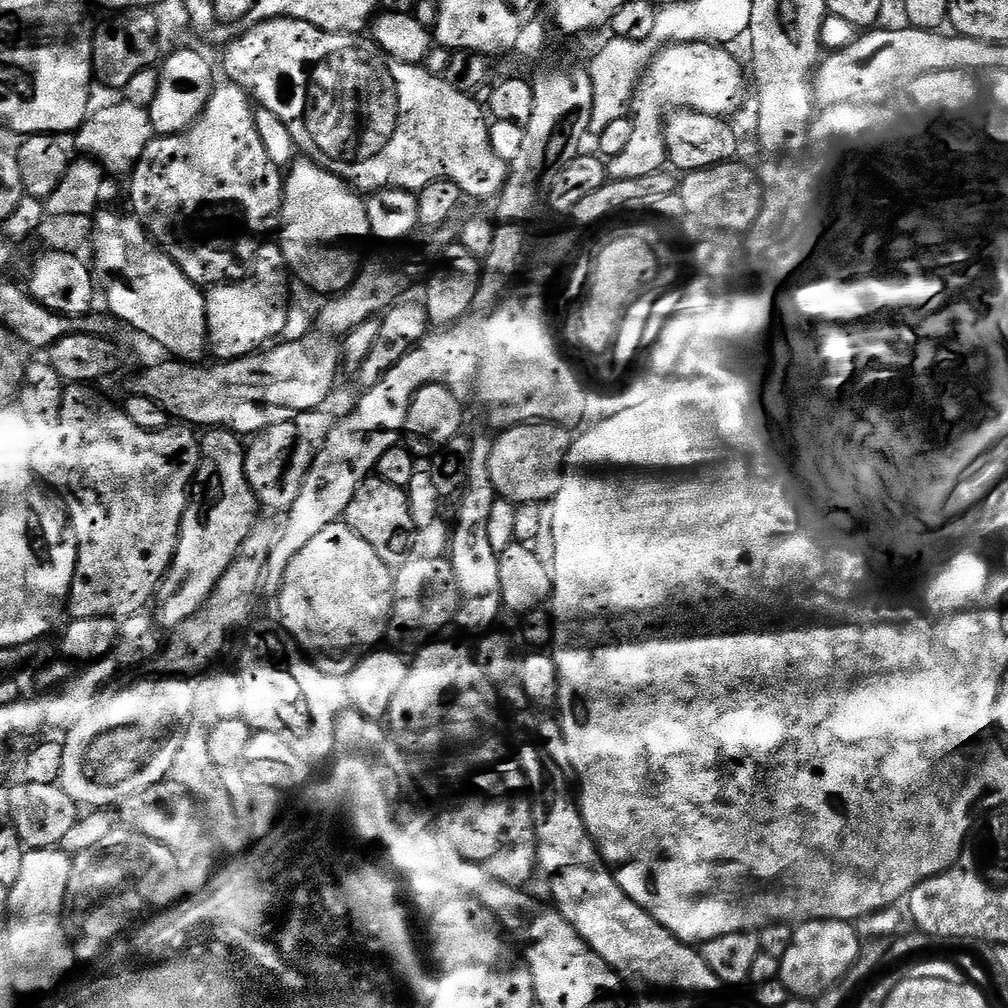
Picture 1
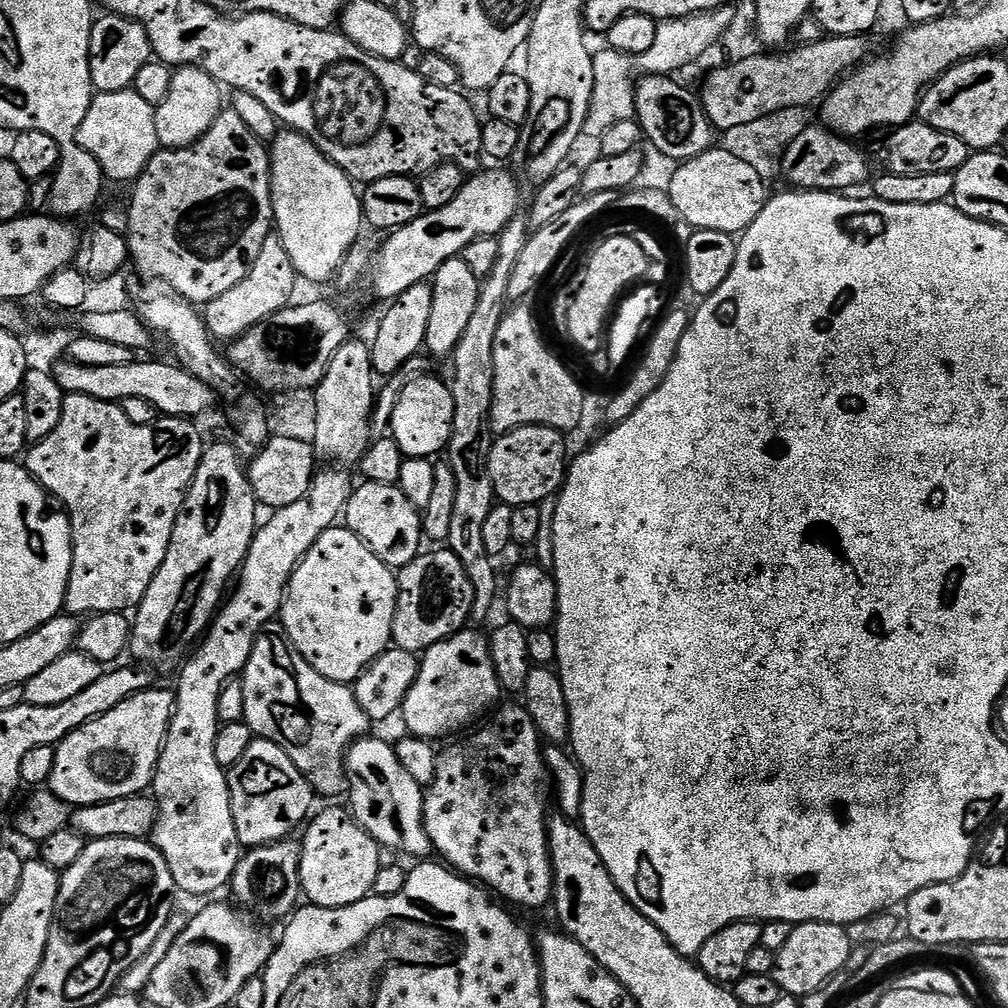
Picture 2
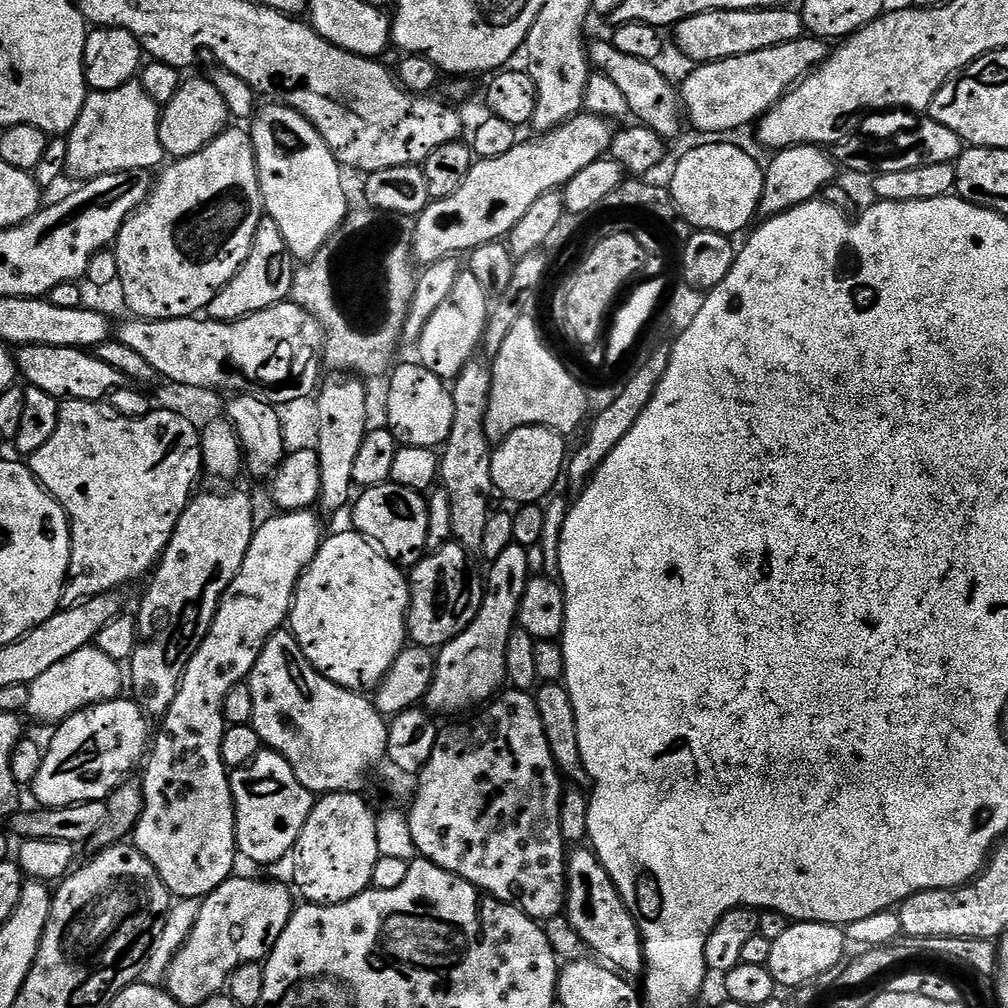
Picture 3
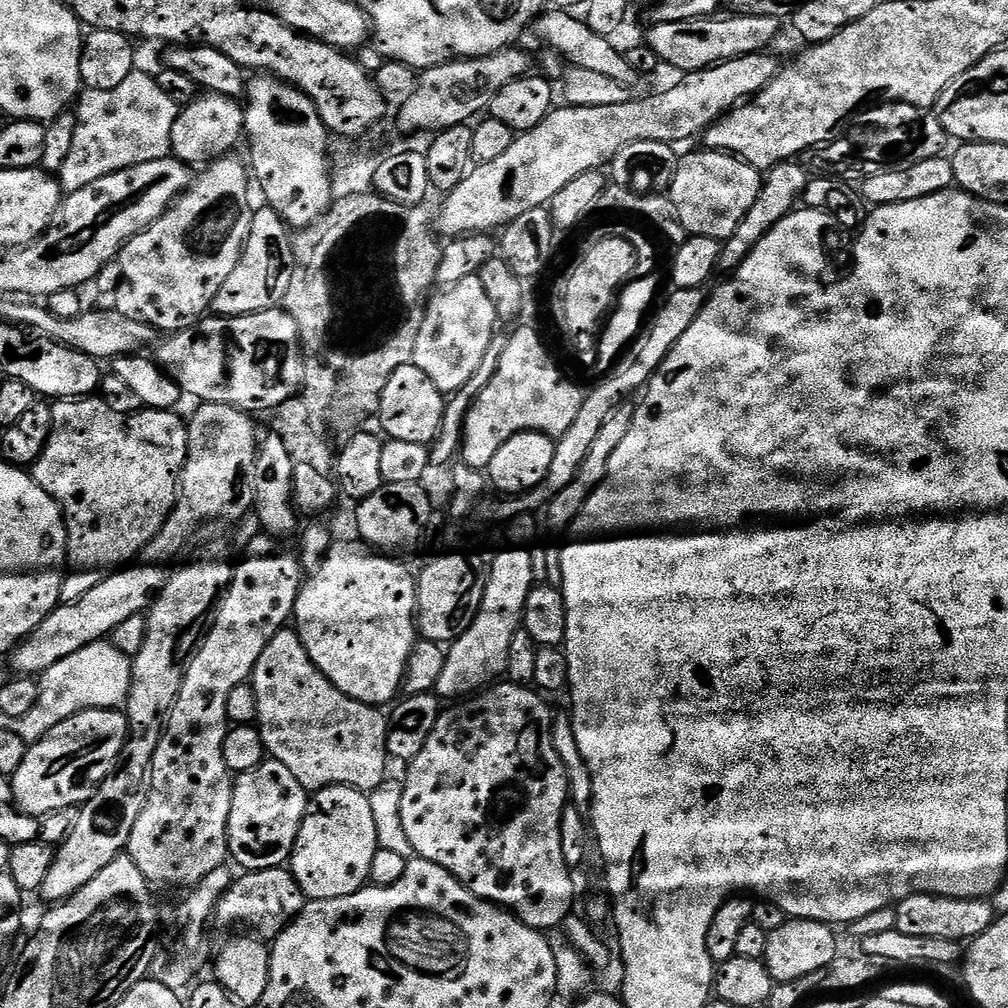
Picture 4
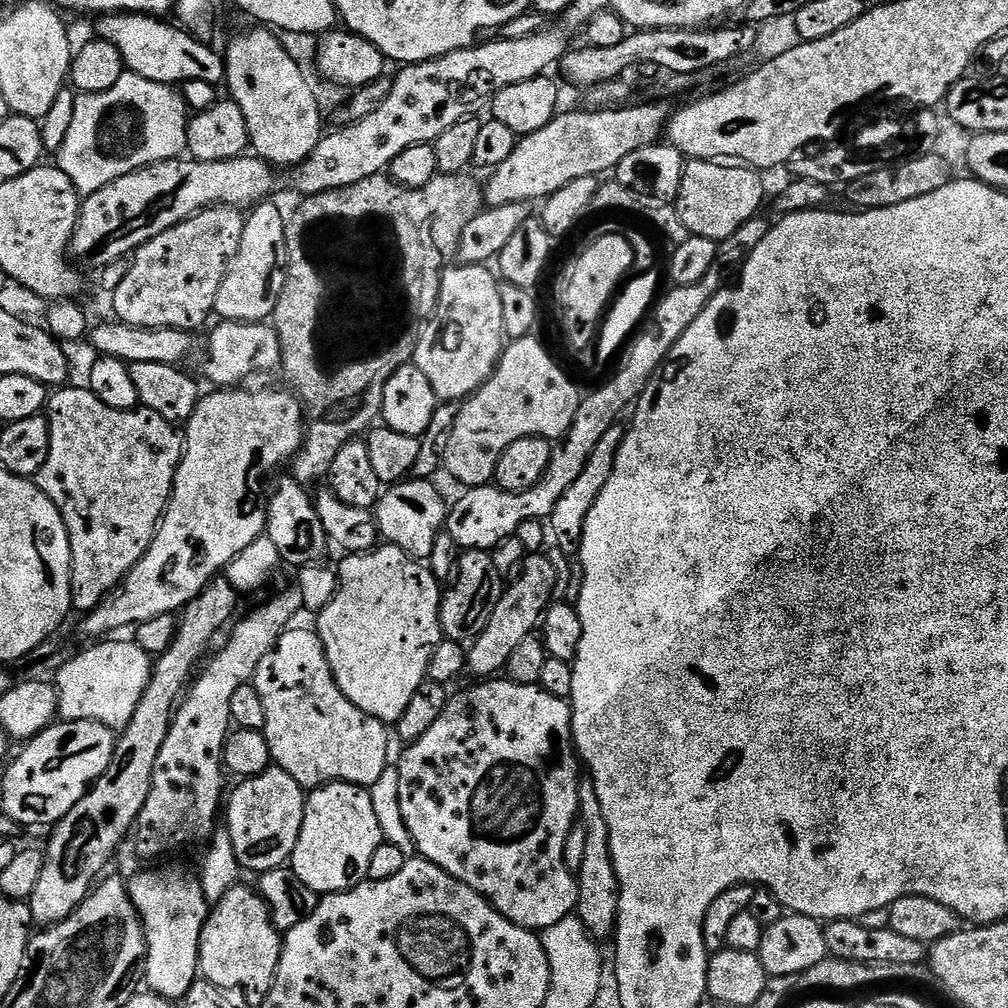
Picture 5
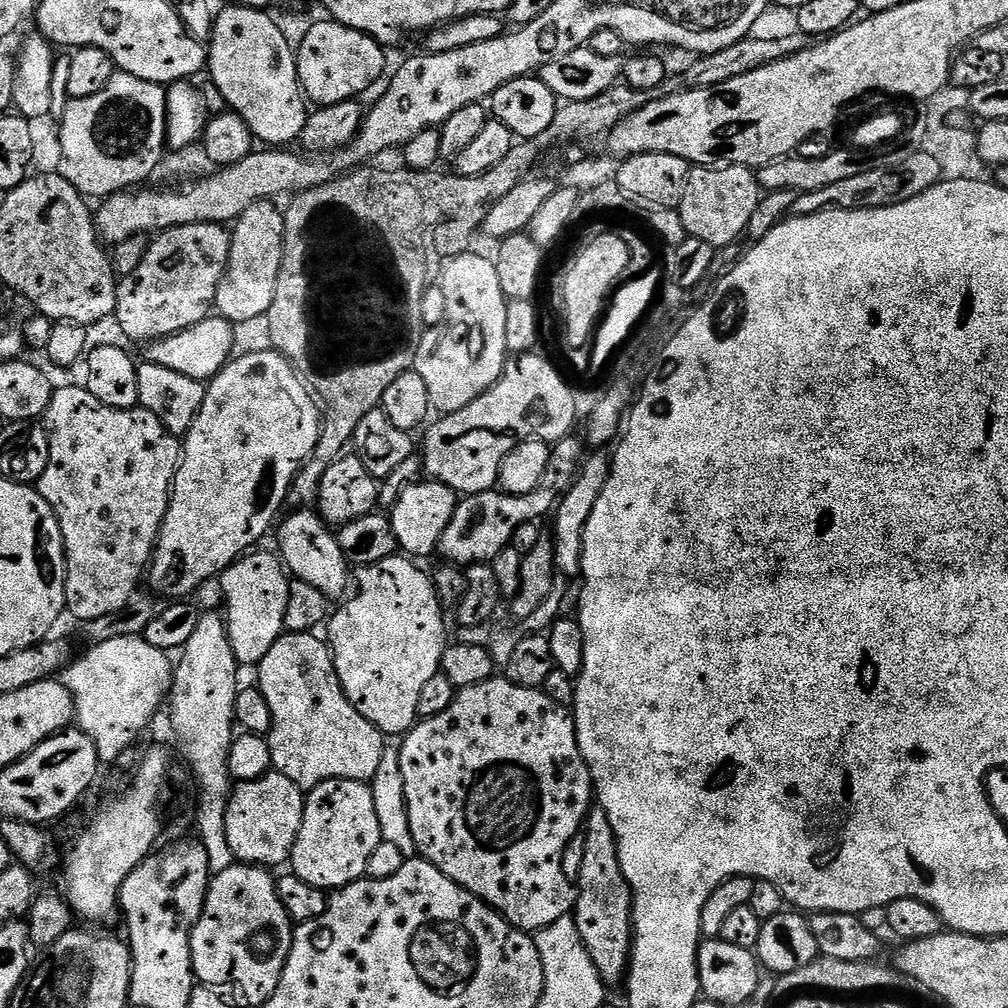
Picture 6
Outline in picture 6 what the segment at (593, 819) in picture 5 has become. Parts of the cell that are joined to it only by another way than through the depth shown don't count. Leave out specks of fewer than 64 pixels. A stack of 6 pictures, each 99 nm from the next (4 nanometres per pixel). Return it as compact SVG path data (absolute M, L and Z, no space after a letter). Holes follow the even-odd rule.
M599 806L593 807L589 811L582 834L586 838L586 858L582 858L582 870L576 888L574 915L578 934L582 934L582 942L590 954L594 966L598 966L598 974L604 979L605 985L612 986L619 980L621 983L625 979L628 961L632 954L632 892L622 874L616 835L610 826L610 818L606 818L606 810L602 810Z

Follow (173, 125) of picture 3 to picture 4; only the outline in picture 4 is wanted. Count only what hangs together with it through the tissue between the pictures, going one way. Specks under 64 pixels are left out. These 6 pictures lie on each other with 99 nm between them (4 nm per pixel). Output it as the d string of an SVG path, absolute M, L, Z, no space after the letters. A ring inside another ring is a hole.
M215 94L197 95L192 104L179 109L174 130L172 131L171 155L189 166L207 165L229 155L228 152L236 143L241 143L244 131L244 108L240 100L231 100L229 96Z

